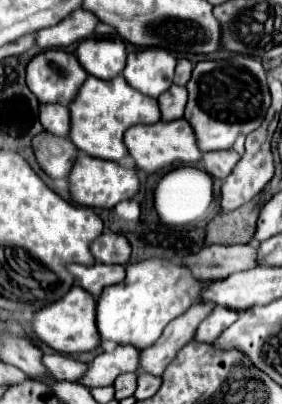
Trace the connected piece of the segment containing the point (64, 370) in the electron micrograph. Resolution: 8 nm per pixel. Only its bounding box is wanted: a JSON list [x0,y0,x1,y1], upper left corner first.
[43,353,87,381]

